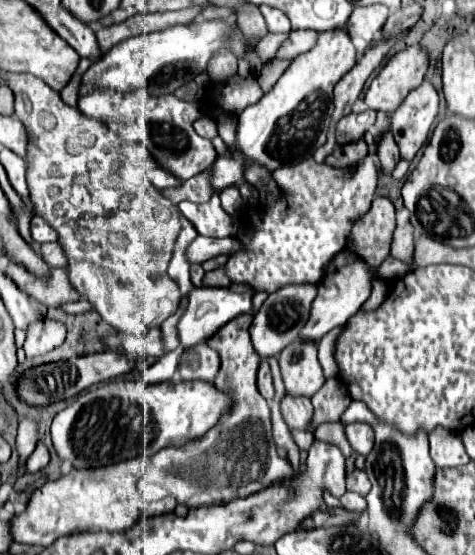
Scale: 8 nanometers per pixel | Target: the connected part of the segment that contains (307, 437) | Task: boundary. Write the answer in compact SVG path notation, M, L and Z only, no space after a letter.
M289 430L289 432L291 432L295 444L297 444L301 450L309 450L309 446L311 446L311 442L313 442L313 436L311 436L311 434L299 432L299 430Z

